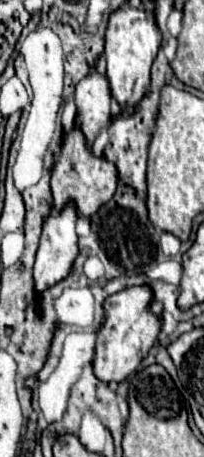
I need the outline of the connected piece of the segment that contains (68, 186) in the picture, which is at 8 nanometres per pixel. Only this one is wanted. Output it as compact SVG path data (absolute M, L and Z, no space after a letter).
M79 124L73 126L73 130L65 136L63 148L53 164L51 170L51 190L53 190L53 204L55 208L63 208L67 200L75 200L81 214L91 216L99 210L101 204L109 202L117 188L117 168L113 162L109 162L103 156L95 156L91 146L85 140L85 134L81 132Z

